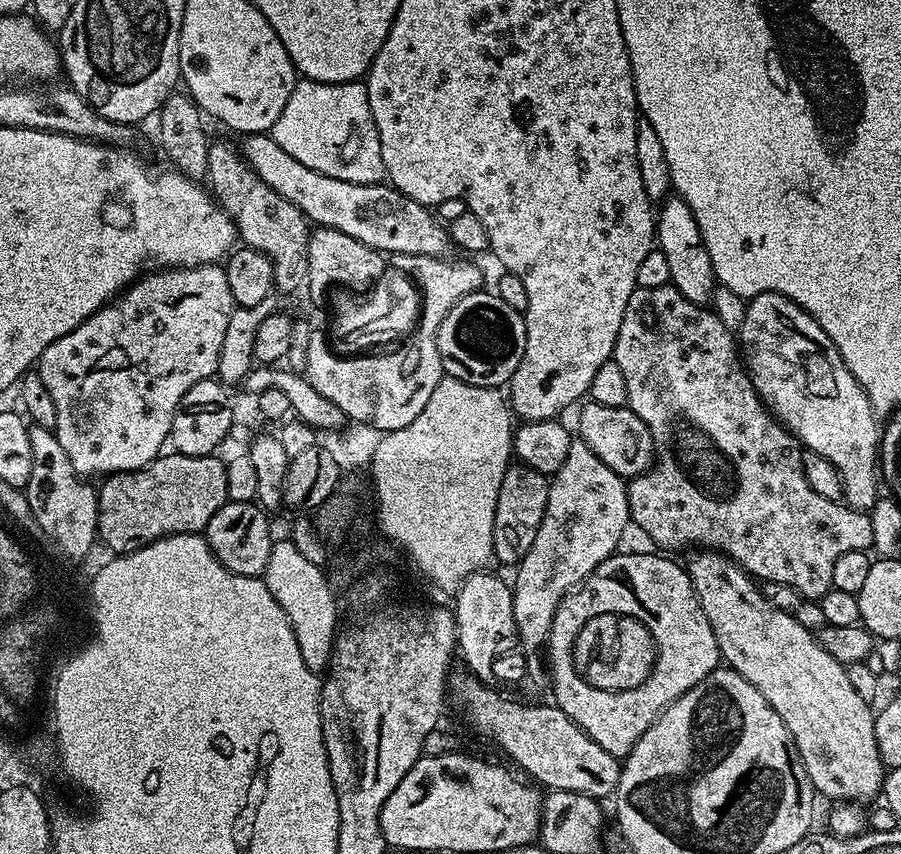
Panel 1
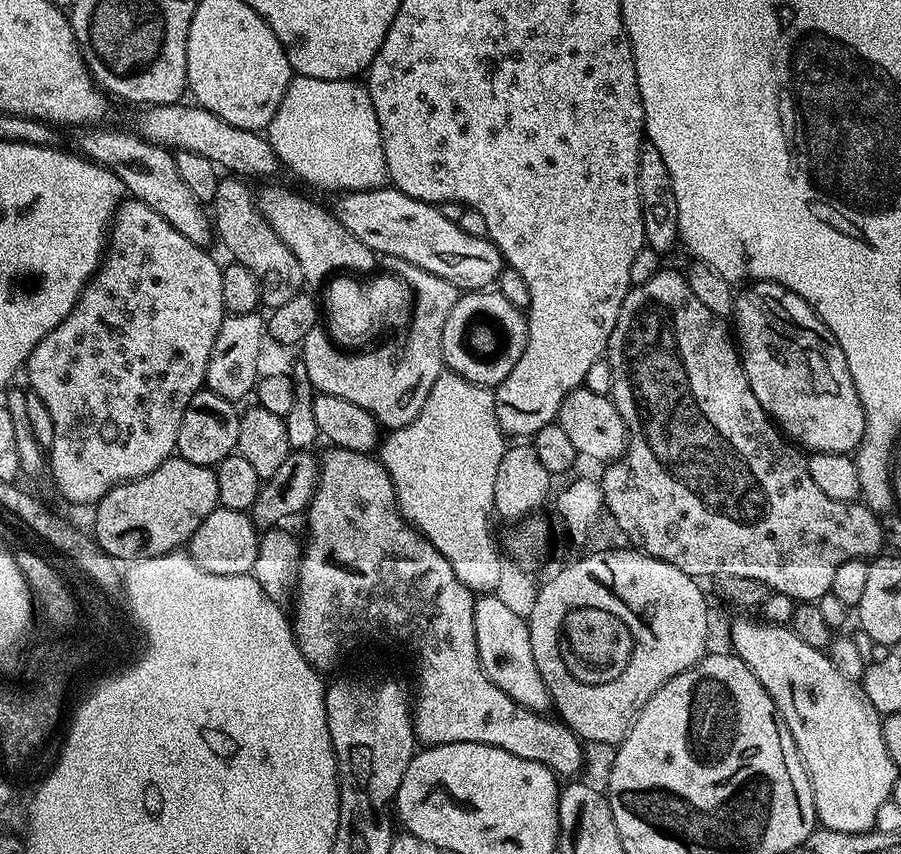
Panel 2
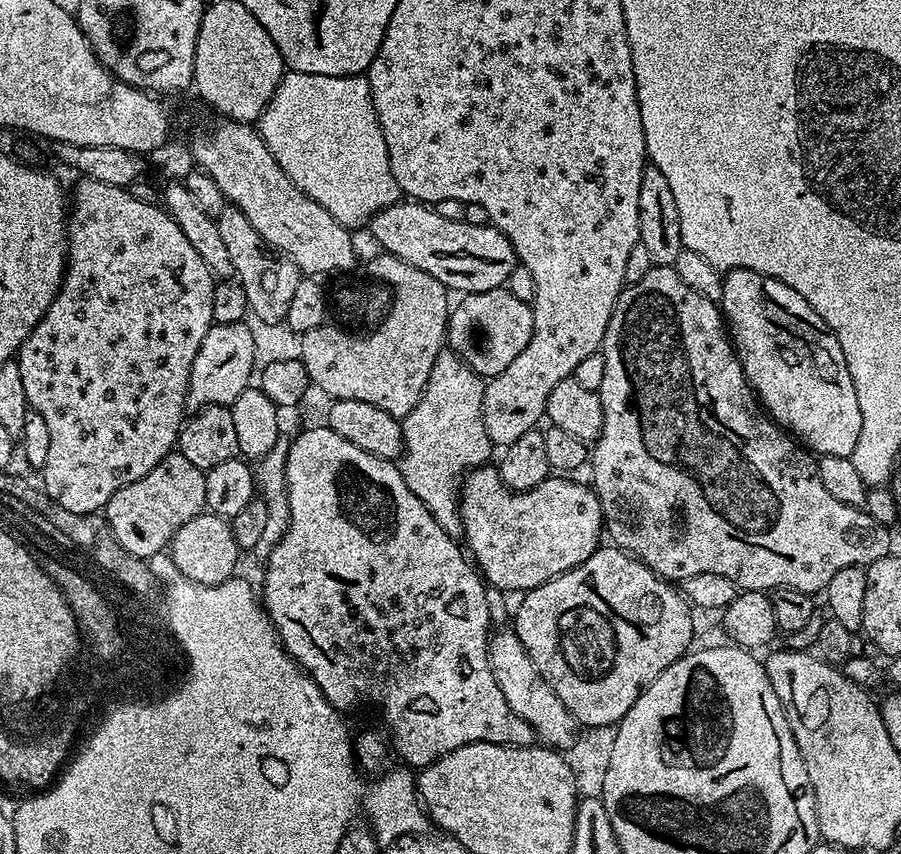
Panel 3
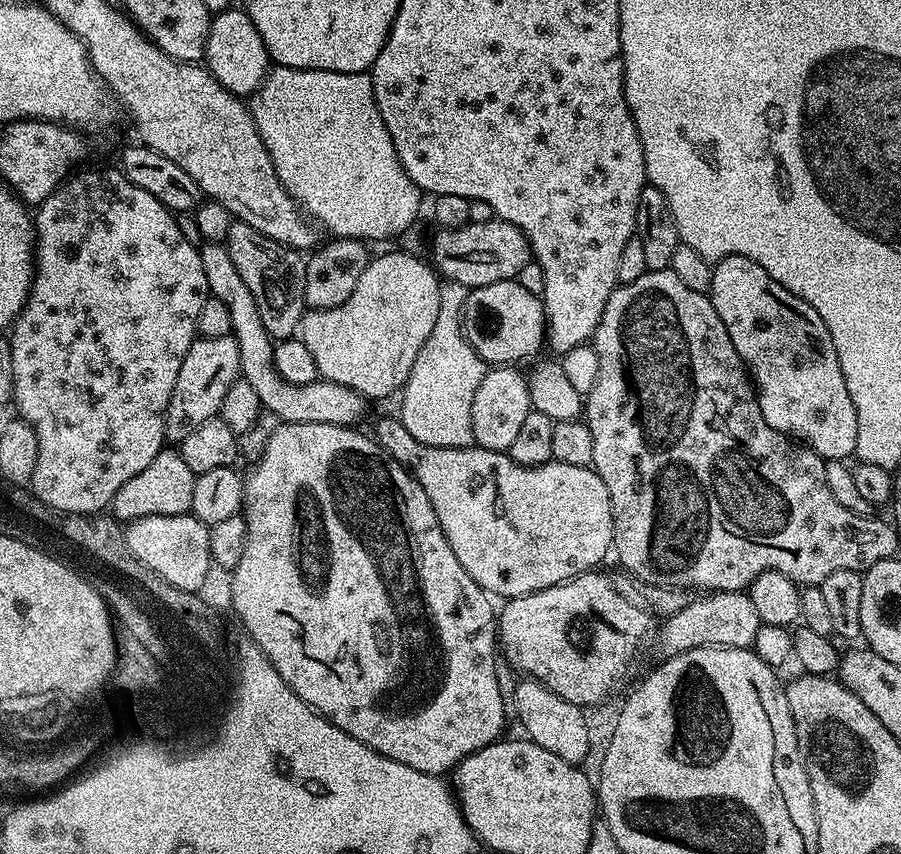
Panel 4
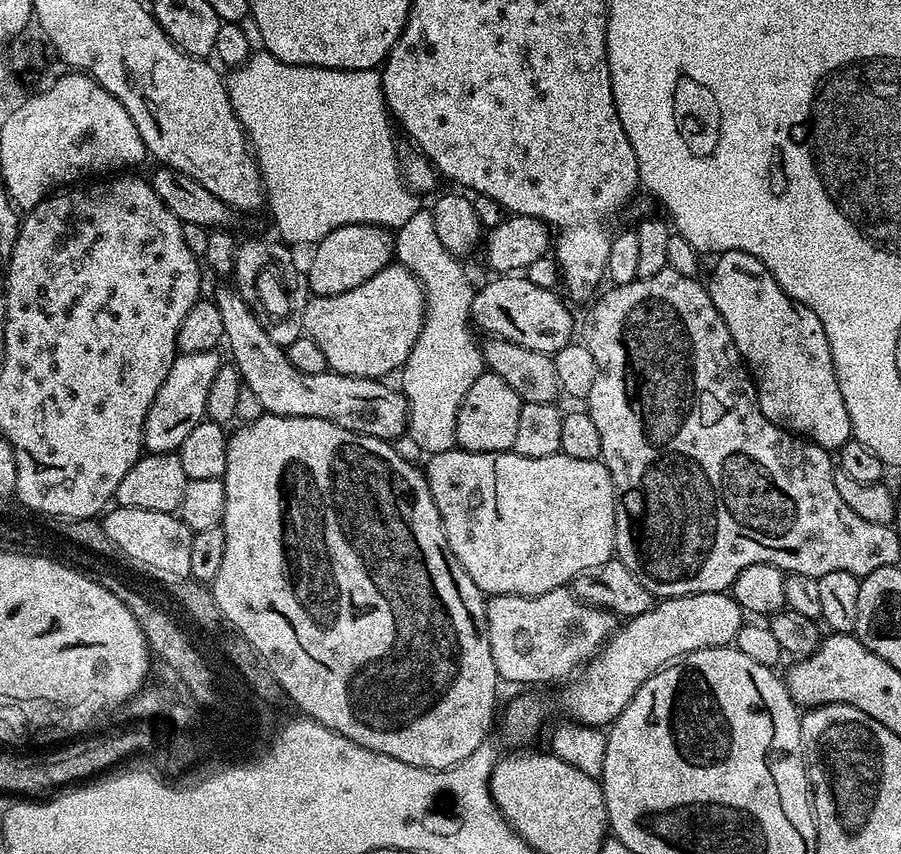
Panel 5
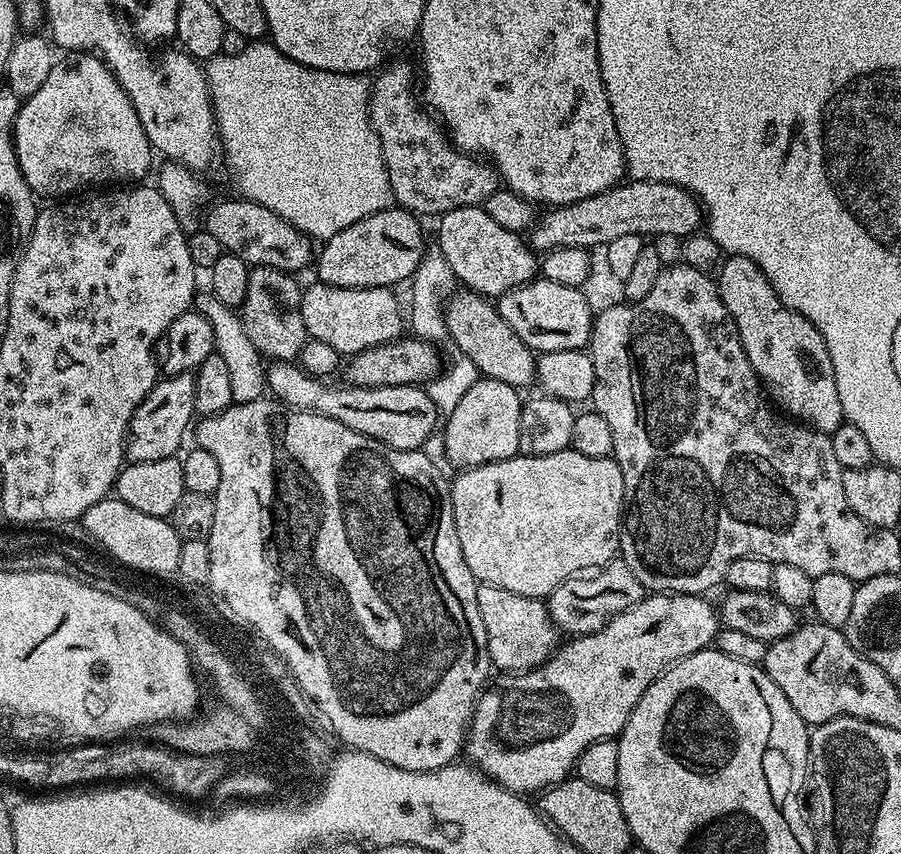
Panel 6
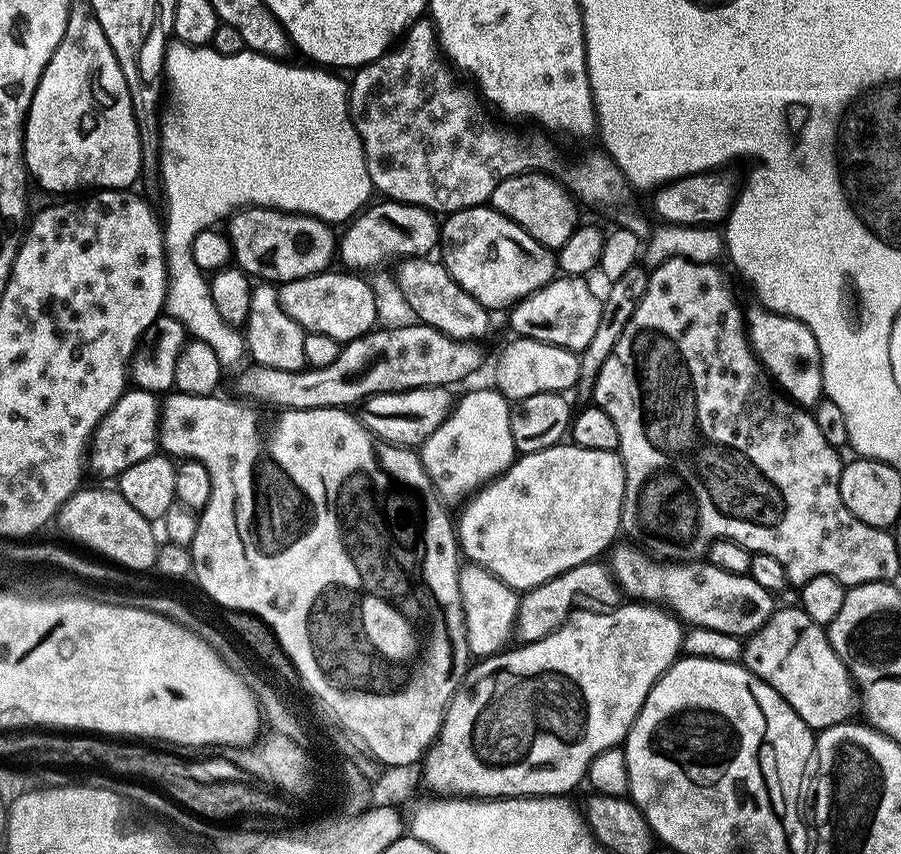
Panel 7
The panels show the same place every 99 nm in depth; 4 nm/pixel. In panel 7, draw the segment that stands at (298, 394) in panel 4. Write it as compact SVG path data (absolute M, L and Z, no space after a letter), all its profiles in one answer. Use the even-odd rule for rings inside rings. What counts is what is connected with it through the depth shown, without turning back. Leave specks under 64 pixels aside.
M447 387L415 388L405 392L383 392L359 405L360 423L372 434L393 446L419 446L448 417L454 407L454 396Z

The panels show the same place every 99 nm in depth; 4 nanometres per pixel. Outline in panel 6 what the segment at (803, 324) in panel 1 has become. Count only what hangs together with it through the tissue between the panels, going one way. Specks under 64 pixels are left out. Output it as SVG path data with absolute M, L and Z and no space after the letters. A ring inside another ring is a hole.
M729 255L719 265L719 272L720 300L734 318L746 358L775 407L807 427L831 434L845 419L834 382L834 366L822 334L818 334L807 318L778 298L766 274L750 258Z

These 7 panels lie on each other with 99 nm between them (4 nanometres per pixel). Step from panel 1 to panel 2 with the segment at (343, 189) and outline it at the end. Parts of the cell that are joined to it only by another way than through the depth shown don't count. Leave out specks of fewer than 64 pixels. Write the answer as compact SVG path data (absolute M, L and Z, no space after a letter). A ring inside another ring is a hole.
M177 102L174 104L158 104L148 106L143 109L144 112L140 116L139 135L145 140L160 144L169 150L179 150L182 152L193 152L194 154L202 154L202 158L210 158L210 162L216 165L217 169L225 170L229 168L229 173L235 174L240 178L249 178L248 176L268 176L264 178L272 178L276 171L281 171L282 165L279 158L274 154L274 150L270 146L267 135L261 134L259 131L251 128L239 128L238 126L230 126L230 122L226 122L222 118L218 118L218 114L210 114L210 110L199 106L193 106L191 103ZM367 188L357 192L346 192L335 197L334 215L340 219L342 226L354 234L360 241L381 257L397 256L406 262L414 262L414 266L422 266L422 270L430 270L430 274L438 274L438 278L446 278L458 290L484 290L488 284L497 279L500 271L506 267L504 255L496 249L495 244L487 238L474 238L460 229L459 224L450 222L450 218L442 218L439 207L427 204L418 198L410 198L397 188Z

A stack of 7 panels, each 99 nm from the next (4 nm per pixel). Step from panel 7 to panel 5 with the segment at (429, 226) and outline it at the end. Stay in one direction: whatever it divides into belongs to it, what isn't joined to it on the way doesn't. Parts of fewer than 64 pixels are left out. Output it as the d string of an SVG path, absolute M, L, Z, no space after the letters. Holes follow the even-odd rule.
M347 224L319 240L311 249L312 261L306 264L308 286L312 296L333 296L354 286L362 286L378 270L394 260L394 240L385 229L375 224Z

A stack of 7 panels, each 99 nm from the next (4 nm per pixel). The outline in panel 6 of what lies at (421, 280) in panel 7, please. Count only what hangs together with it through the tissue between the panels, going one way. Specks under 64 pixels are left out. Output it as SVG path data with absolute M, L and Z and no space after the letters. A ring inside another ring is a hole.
M471 290L455 291L444 304L444 317L449 341L455 349L465 353L470 362L480 371L481 377L506 382L514 389L524 390L536 378L536 356L532 349L506 326L499 307L491 299Z

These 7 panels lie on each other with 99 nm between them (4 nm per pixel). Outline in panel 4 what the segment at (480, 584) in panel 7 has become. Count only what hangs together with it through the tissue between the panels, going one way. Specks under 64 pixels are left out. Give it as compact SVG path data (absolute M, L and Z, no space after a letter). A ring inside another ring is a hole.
M593 570L546 590L513 596L498 612L498 644L502 656L525 677L545 684L554 694L581 706L600 704L620 688L628 676L644 639L654 623L653 617L635 599L627 600L604 570Z

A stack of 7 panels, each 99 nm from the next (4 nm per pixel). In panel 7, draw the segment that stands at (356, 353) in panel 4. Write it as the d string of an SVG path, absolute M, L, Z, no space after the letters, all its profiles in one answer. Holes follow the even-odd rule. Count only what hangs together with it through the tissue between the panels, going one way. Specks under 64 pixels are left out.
M329 270L326 272L316 272L306 278L297 280L285 280L279 285L280 305L298 326L302 326L305 333L313 332L314 334L326 334L326 338L334 338L341 342L347 342L364 336L377 327L378 321L375 308L375 294L373 285L367 280L364 281L360 274L353 274L348 270Z

